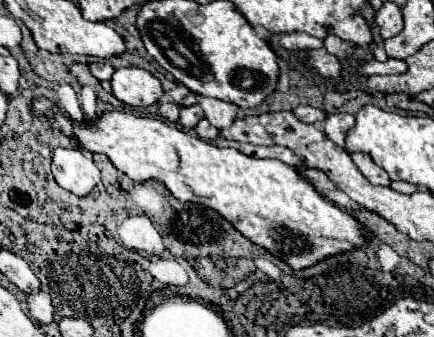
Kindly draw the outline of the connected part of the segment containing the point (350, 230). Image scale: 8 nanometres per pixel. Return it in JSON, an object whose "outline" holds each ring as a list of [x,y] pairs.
{"outline":[[[35,97],[31,101],[31,115],[45,117],[53,129],[61,131],[65,137],[75,139],[81,149],[105,155],[129,179],[137,183],[145,183],[149,179],[161,181],[179,201],[199,203],[219,211],[249,241],[265,247],[269,253],[289,263],[293,269],[311,267],[329,255],[337,255],[365,245],[361,237],[361,225],[351,215],[343,213],[339,207],[321,197],[291,165],[285,165],[283,161],[247,157],[237,149],[219,149],[213,143],[199,139],[197,135],[167,125],[159,117],[135,117],[125,111],[105,111],[91,123],[77,123],[75,119],[67,117],[57,105],[53,105],[47,97]]]}

